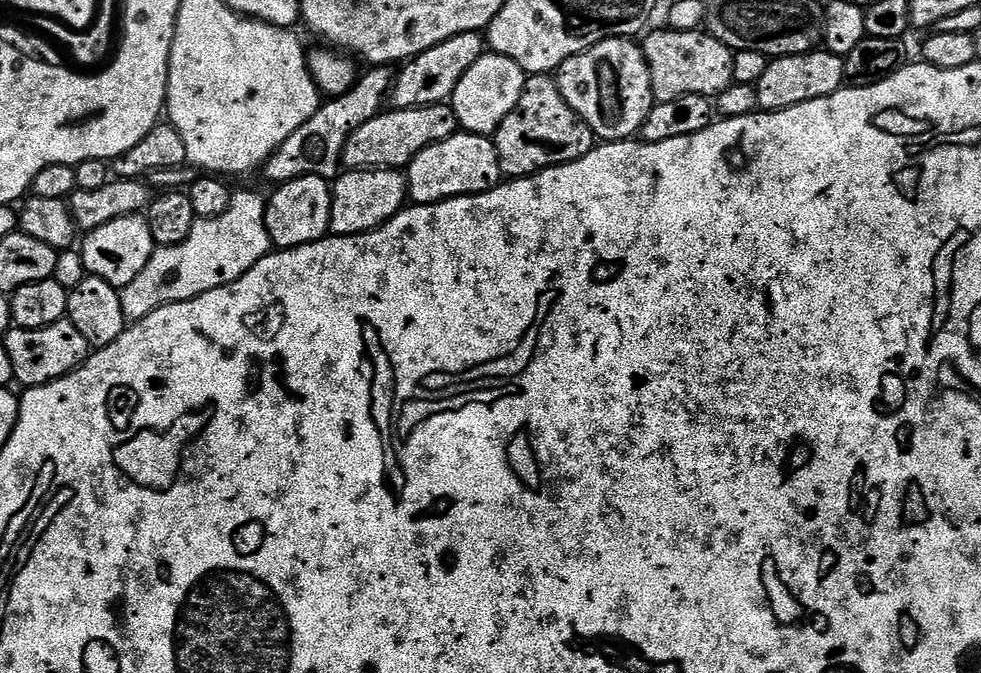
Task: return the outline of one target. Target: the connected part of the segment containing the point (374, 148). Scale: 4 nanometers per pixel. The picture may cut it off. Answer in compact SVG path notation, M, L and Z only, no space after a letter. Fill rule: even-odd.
M451 103L431 104L417 108L382 110L370 122L362 122L344 147L343 167L348 170L365 168L407 169L408 164L426 150L426 146L446 142L460 128Z

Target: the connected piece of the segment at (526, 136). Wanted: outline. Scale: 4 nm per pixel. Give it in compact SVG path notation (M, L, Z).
M532 74L524 81L518 106L502 118L502 126L494 133L494 143L501 173L508 178L519 178L590 154L594 137L588 123L562 98L555 79L548 74Z

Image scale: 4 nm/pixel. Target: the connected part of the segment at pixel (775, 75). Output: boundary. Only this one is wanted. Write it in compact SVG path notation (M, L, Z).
M827 50L778 56L769 59L766 74L762 74L762 78L755 86L760 108L765 112L786 110L802 102L814 102L814 98L826 98L845 87L844 57L835 56Z

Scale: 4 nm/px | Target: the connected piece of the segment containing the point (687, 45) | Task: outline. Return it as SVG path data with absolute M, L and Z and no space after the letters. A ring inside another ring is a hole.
M667 26L661 28L661 32L649 31L642 40L644 57L650 66L652 94L657 101L674 102L674 98L686 94L715 98L734 83L734 53L718 38L706 30L679 32Z

